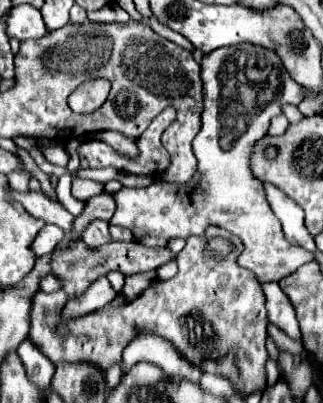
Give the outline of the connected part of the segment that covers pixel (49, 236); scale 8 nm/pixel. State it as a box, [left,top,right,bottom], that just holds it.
[32,226,64,256]

